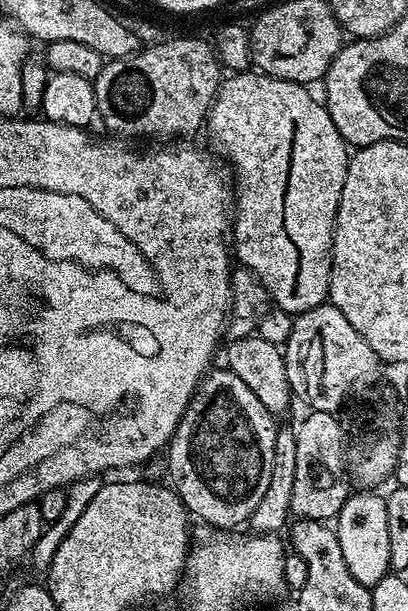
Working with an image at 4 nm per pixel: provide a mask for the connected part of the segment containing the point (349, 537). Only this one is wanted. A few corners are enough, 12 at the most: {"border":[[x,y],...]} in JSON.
{"border":[[349,494],[334,520],[346,569],[369,589],[390,571],[386,498]]}

